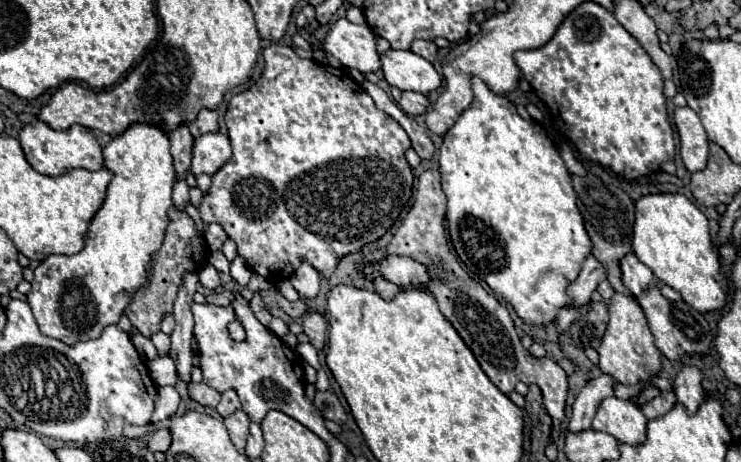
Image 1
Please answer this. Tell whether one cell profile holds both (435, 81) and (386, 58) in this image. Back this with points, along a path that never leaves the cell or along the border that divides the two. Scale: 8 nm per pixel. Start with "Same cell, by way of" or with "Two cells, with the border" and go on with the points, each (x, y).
Same cell, by way of (431, 71), (401, 67)

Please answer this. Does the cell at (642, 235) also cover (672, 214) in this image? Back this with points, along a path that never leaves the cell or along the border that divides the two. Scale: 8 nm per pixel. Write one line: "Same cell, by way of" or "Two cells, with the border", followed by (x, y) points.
Same cell, by way of (648, 228), (668, 225)

